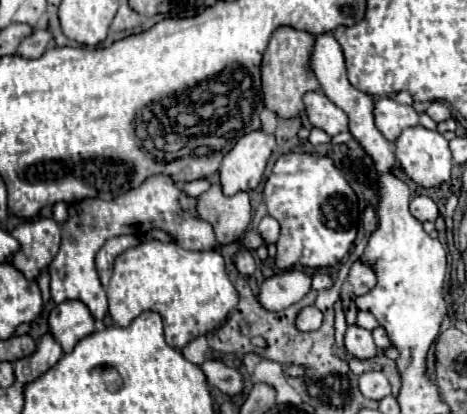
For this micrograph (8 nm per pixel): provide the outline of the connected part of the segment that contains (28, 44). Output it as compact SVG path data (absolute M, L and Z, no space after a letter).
M45 27L45 29L37 29L33 31L27 39L23 39L23 43L19 45L19 55L23 57L39 57L43 55L43 51L47 49L47 43L51 39L51 31Z

